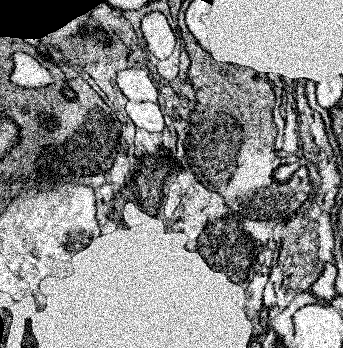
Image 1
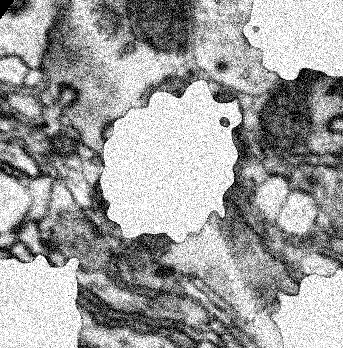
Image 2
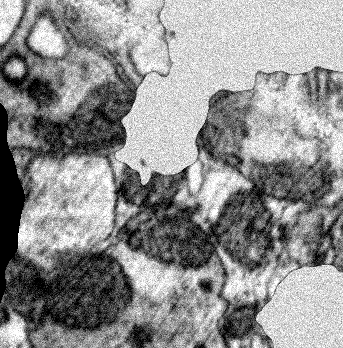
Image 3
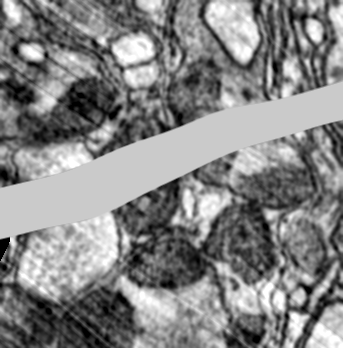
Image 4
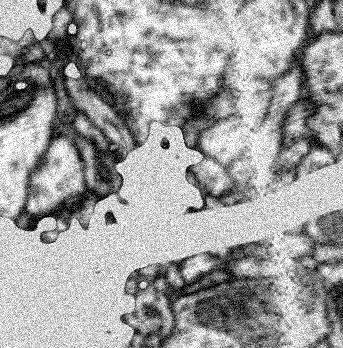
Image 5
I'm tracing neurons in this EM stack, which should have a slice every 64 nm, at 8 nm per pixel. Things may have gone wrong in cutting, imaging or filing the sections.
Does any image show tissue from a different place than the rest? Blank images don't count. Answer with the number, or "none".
5

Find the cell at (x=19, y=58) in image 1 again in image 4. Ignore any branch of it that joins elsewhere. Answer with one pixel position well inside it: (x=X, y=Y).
(x=34, y=53)

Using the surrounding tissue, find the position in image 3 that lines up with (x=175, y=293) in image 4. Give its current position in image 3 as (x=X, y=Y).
(x=172, y=272)

